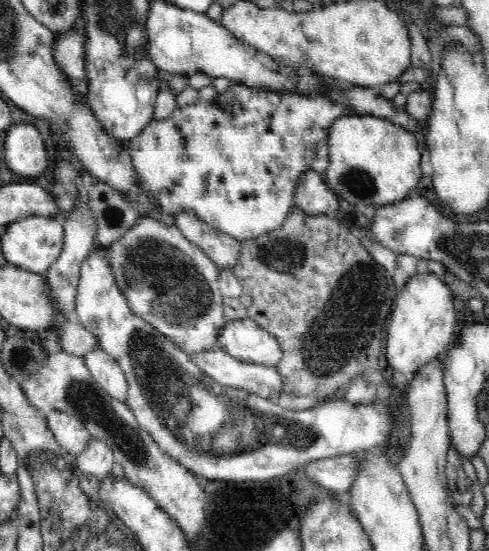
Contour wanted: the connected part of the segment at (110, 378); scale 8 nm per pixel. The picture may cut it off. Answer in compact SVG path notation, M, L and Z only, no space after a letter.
M99 348L92 349L83 357L94 381L104 388L113 399L126 404L127 380L118 363Z

